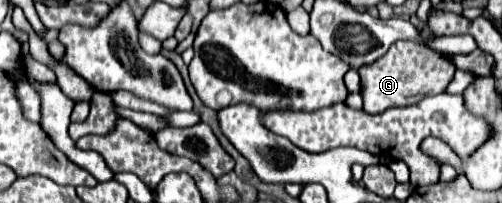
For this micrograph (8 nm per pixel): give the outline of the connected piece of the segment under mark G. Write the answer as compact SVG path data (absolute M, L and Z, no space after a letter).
M396 41L384 57L380 57L376 63L362 67L358 71L362 79L360 95L364 99L364 111L382 113L388 107L414 105L428 95L438 95L446 89L454 71L456 67L448 59L444 59L442 53L432 51L426 45L418 45L410 41Z

